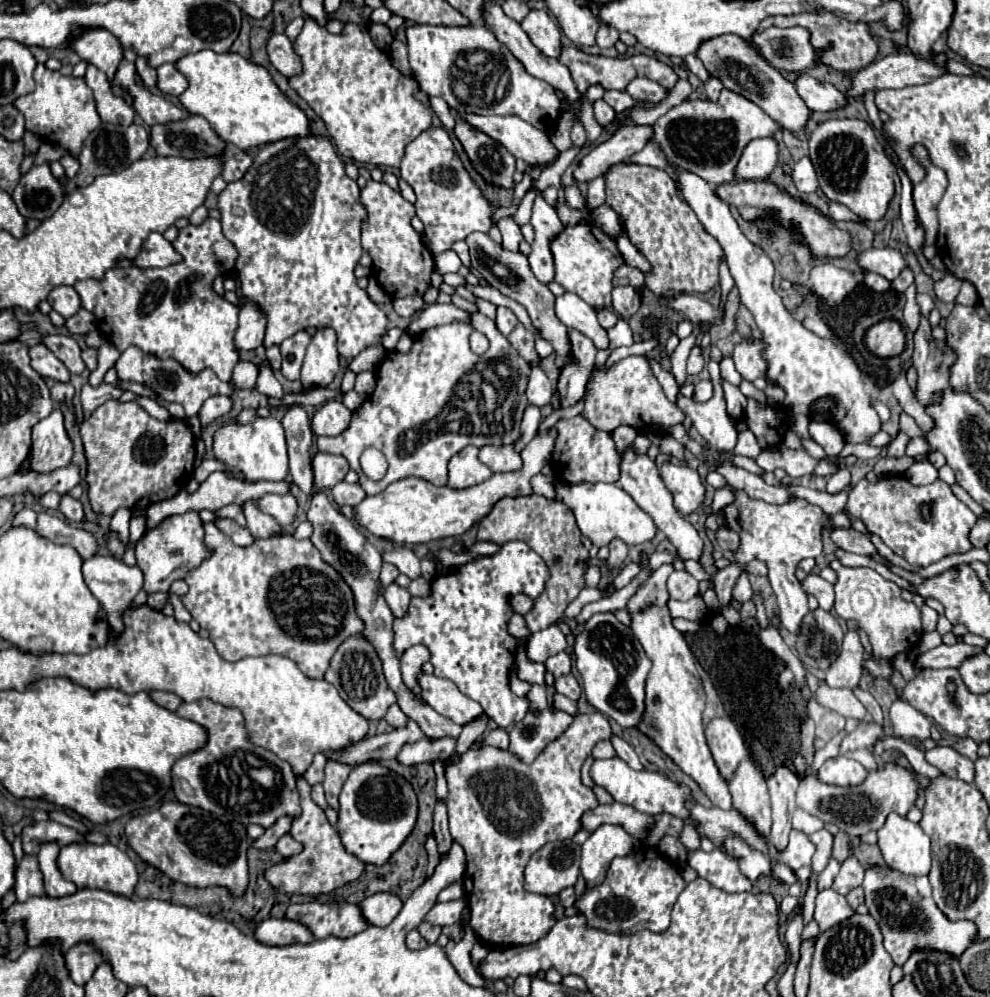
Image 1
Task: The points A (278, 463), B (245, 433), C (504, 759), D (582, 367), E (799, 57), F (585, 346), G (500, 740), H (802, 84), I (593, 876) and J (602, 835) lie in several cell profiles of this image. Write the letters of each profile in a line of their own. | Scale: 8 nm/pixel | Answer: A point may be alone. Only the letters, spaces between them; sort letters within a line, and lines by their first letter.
A B
C
D F
E
G
H
I J

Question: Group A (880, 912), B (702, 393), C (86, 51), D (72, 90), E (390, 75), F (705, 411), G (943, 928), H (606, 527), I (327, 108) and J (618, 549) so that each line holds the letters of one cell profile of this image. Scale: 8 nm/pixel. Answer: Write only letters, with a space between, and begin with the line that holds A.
A G
B
C
D
E I
F
H
J

